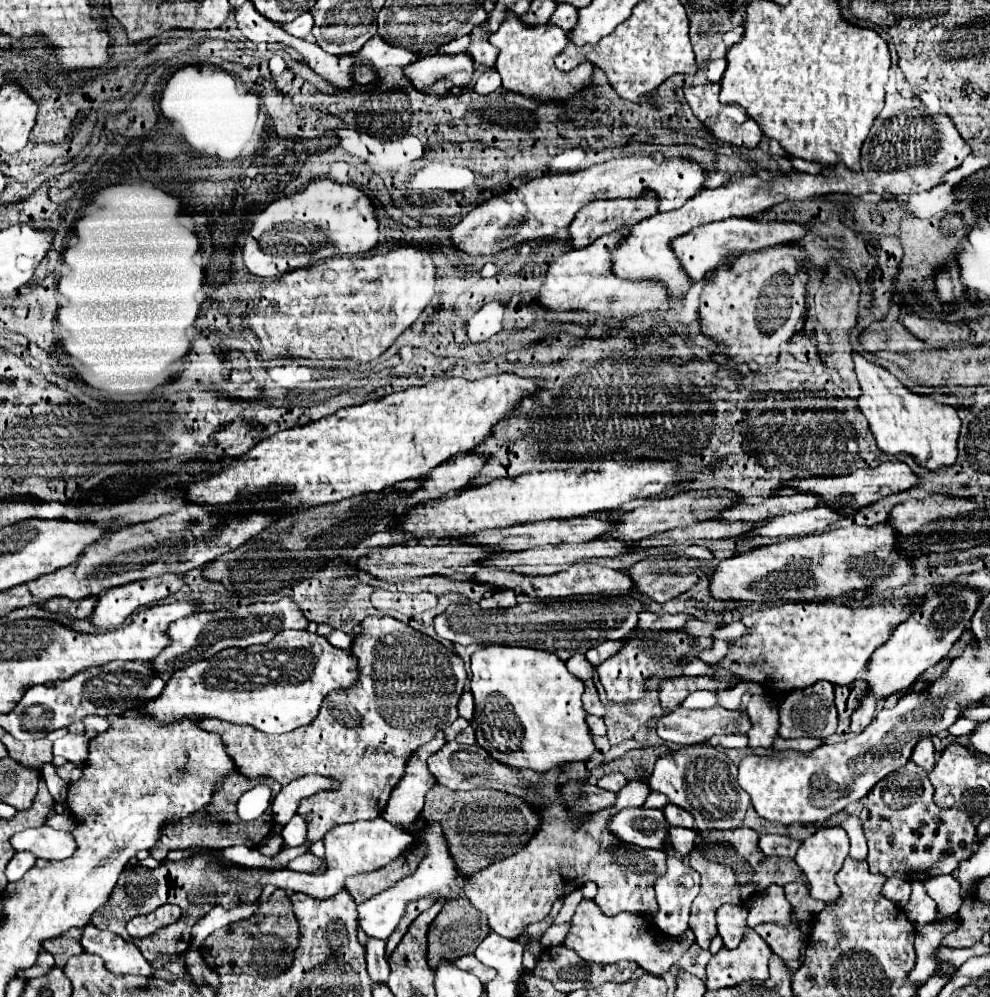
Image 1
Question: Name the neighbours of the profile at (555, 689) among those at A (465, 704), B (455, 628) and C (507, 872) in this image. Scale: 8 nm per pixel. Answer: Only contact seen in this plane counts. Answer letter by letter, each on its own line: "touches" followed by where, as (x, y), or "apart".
A: touches (474, 705)
B: touches (529, 647)
C: touches (524, 768)

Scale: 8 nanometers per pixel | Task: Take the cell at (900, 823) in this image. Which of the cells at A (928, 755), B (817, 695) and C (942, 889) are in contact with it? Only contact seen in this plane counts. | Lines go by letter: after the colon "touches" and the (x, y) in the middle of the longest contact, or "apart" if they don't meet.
A: touches (918, 765)
B: apart
C: touches (938, 874)

